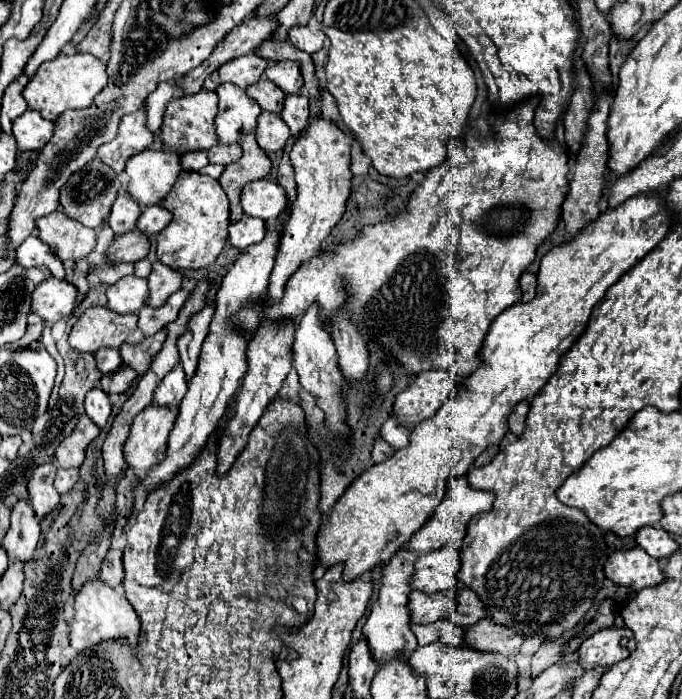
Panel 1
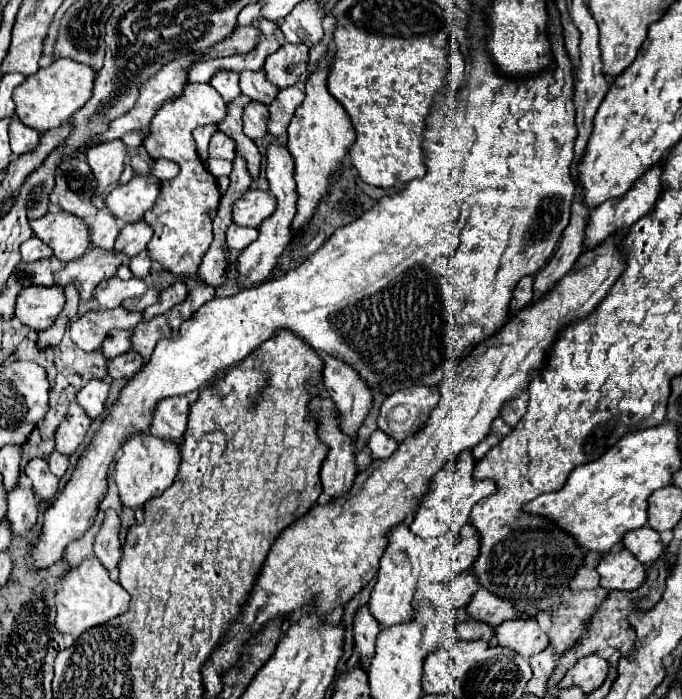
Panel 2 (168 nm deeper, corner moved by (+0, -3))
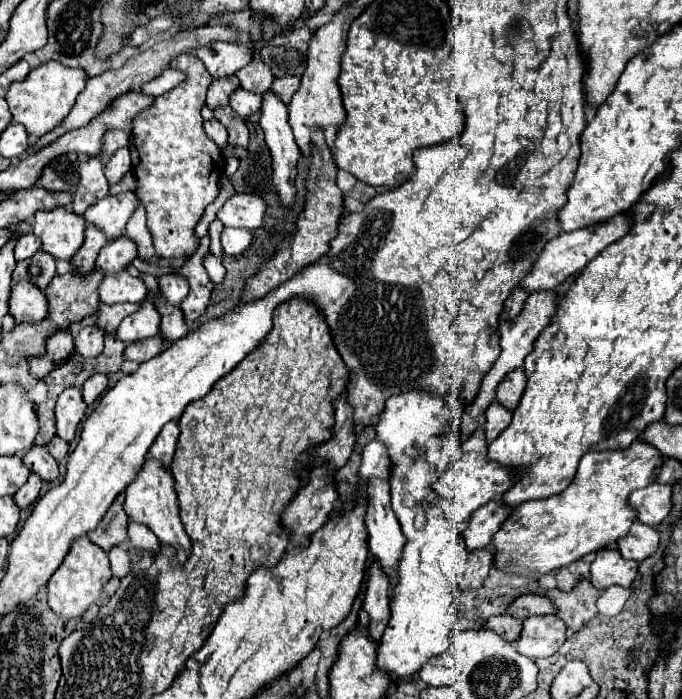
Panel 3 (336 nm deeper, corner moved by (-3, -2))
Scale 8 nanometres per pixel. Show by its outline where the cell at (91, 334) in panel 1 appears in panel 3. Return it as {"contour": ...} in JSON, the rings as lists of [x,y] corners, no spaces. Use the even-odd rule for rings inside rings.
{"contour":[[[96,325],[84,327],[78,333],[74,345],[76,345],[76,353],[78,355],[82,355],[84,359],[94,359],[94,357],[98,357],[102,353],[102,347],[104,347],[104,331],[98,329]]]}

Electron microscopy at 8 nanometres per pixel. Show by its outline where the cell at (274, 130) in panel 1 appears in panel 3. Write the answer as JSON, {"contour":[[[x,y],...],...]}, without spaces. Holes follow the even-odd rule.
{"contour":[[[238,87],[234,91],[234,95],[230,95],[230,107],[242,117],[246,119],[250,113],[256,113],[262,105],[262,95],[258,93],[252,93],[252,91],[246,91],[242,87]]]}

